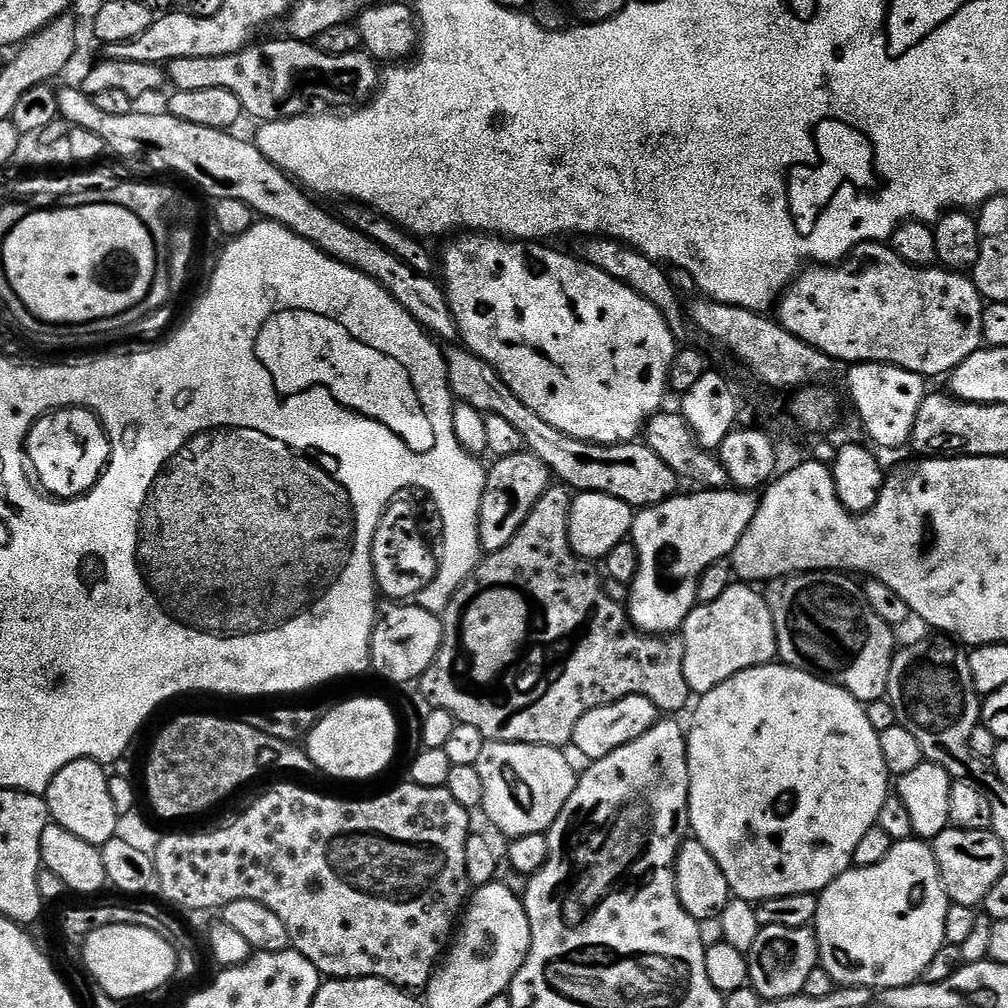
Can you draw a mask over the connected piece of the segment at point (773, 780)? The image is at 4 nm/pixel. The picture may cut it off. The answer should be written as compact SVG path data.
M783 662L763 664L750 670L742 670L734 674L726 682L714 686L714 690L703 693L700 700L691 709L692 725L686 728L688 738L688 826L691 835L706 850L710 850L710 858L718 862L718 870L726 874L729 893L738 900L759 902L770 898L782 898L786 894L806 894L823 892L830 882L838 879L843 872L853 867L854 849L866 835L866 830L877 827L879 812L890 797L890 777L886 758L882 758L880 733L870 726L870 718L865 705L837 684L792 668Z

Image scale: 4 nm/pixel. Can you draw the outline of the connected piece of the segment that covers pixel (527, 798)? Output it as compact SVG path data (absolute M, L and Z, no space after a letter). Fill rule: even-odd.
M485 743L482 754L478 757L476 769L482 778L482 815L507 838L525 836L526 834L547 833L548 829L562 814L562 806L574 794L578 779L577 769L572 769L570 761L559 748L541 744L497 744Z

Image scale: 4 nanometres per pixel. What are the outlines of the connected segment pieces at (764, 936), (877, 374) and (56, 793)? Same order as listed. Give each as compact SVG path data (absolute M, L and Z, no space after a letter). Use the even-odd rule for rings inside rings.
M766 926L760 929L754 946L746 953L748 958L748 984L761 1001L781 1000L803 993L806 978L820 963L816 933L811 927Z
M878 362L853 364L847 372L852 404L860 415L860 424L865 434L873 440L871 443L877 449L900 448L903 444L905 447L911 441L914 422L918 418L918 406L922 406L926 395L925 377L893 364Z
M75 760L70 766L62 766L62 770L54 774L46 793L51 823L70 830L70 834L82 838L82 842L97 846L117 839L118 815L110 796L109 777L105 765L97 760Z

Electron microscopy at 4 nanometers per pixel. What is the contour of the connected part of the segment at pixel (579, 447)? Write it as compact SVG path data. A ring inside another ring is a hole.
M463 346L450 348L452 347L445 351L444 360L448 364L448 389L452 391L453 397L459 403L474 406L474 410L510 422L510 426L514 426L514 430L518 430L518 434L522 434L525 449L533 452L561 485L575 490L577 493L610 494L614 498L626 502L633 510L648 508L652 504L661 504L662 501L677 495L678 477L676 472L670 470L670 466L666 466L666 462L662 462L662 458L658 458L658 454L654 454L654 450L650 450L647 444L643 442L595 444L562 434L562 430L554 430L554 426L550 426L550 422L538 418L538 414L534 414L534 410L530 410L530 406L526 406L522 402L522 398L518 398L518 394L514 394L514 390L510 390L510 386L506 386L506 382L502 382L502 378L494 370L494 366L490 366L485 360L478 358Z

